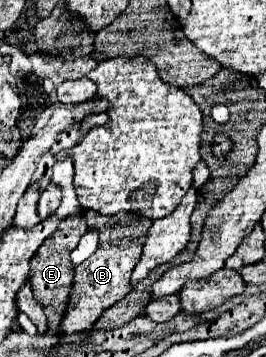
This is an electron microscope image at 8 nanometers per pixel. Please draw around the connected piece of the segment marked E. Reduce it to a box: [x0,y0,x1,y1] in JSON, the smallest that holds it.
[29,215,87,329]

